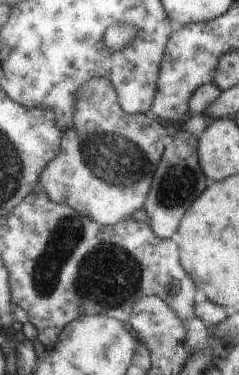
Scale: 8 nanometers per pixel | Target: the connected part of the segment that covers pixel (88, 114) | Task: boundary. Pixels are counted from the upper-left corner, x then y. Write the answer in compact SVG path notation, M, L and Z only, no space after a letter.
M90 79L74 92L70 126L62 131L60 150L44 166L37 183L44 190L48 200L65 204L74 212L87 216L102 226L112 226L124 218L130 218L133 212L144 206L144 200L150 190L152 174L165 147L162 140L167 134L166 128L150 114L125 113L117 103L114 87L108 80Z

